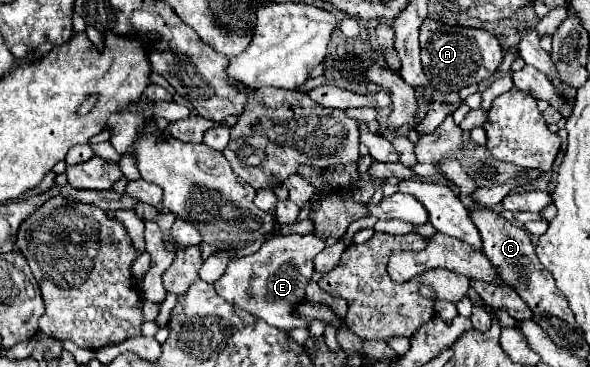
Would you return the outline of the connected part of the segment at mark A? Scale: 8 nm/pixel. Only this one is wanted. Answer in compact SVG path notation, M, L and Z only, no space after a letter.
M426 18L426 22L422 24L420 44L422 44L424 72L430 78L430 84L434 84L436 92L442 94L458 92L464 86L490 80L498 72L504 58L502 46L490 32L476 30L476 28L444 26L430 18Z

